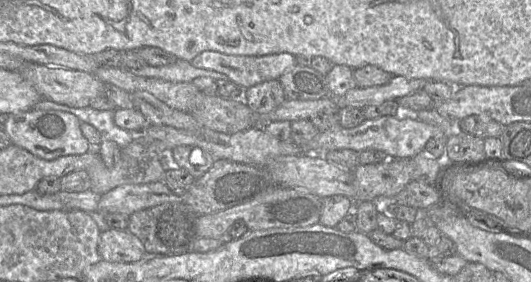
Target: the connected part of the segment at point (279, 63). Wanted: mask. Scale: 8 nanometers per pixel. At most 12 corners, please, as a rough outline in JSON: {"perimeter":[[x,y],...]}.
{"perimeter":[[204,51],[190,63],[243,89],[279,79],[287,52],[243,56]]}

